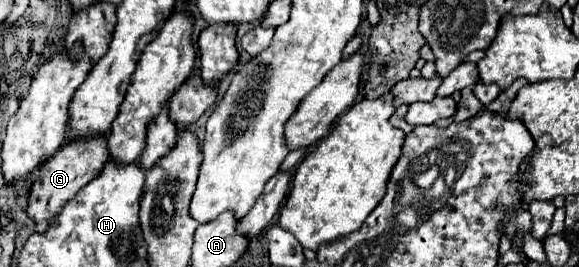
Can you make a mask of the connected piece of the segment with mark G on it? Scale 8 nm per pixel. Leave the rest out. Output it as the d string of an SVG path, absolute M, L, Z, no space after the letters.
M91 137L91 139L93 141L67 143L63 149L59 149L59 153L55 153L39 167L37 177L29 191L29 205L27 205L27 215L35 221L37 233L45 233L49 229L47 225L51 225L53 219L61 213L63 205L71 201L89 181L93 181L101 173L103 165L109 161L107 139L105 137Z

